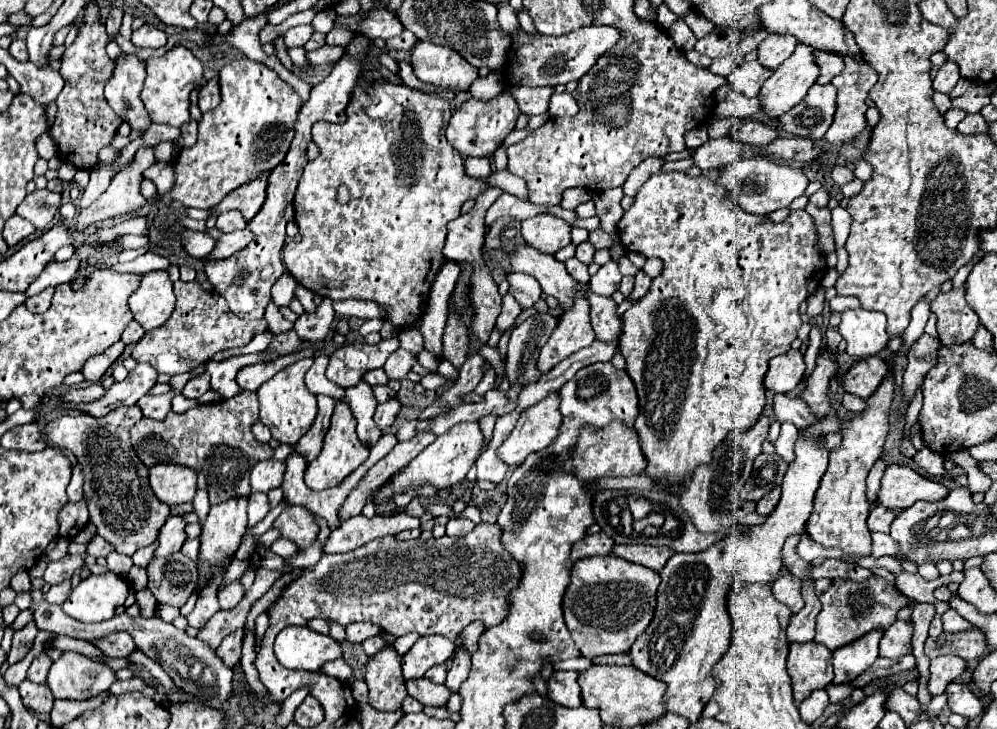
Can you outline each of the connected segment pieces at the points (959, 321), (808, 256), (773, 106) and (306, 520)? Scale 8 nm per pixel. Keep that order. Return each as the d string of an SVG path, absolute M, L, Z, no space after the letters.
M965 288L939 294L931 304L937 316L937 332L943 346L969 344L979 328L979 316L967 306Z
M719 168L707 170L701 176L690 177L685 172L657 172L653 174L643 188L637 192L635 196L635 204L623 212L617 230L619 230L619 240L621 246L627 252L639 252L643 256L657 256L665 262L661 276L653 278L649 292L635 300L633 306L623 314L623 332L619 338L619 352L625 358L625 370L631 376L631 380L635 382L637 388L637 396L639 396L639 416L635 420L635 430L639 434L639 442L641 442L641 450L647 458L647 470L645 474L649 478L655 478L659 484L659 490L663 492L677 492L681 488L685 488L689 484L689 480L693 478L693 472L697 466L705 466L713 462L713 452L715 448L721 446L721 442L725 442L725 434L745 434L761 416L763 406L765 406L765 386L763 386L763 376L767 372L767 362L777 356L777 354L785 354L791 348L791 342L797 338L797 330L801 326L801 318L799 318L799 304L803 300L807 300L807 296L811 296L815 292L815 288L821 284L821 278L827 270L825 258L823 254L815 248L815 226L813 226L813 218L805 212L805 210L795 210L787 216L787 220L783 222L773 222L769 220L769 216L761 216L761 214L749 214L745 210L741 210L741 206L729 196L727 188L721 188L717 184L721 176Z
M799 44L791 58L781 64L773 76L761 86L759 100L769 118L779 118L783 112L799 104L807 90L817 82L817 62L815 48Z
M291 504L287 506L281 516L275 520L273 528L281 532L281 538L291 540L297 548L307 548L313 544L313 540L319 534L319 524L317 524L317 514L305 506Z

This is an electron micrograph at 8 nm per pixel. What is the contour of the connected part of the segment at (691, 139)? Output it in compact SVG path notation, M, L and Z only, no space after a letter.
M695 128L695 130L691 130L691 132L685 134L687 148L699 148L705 140L709 140L707 138L707 128Z

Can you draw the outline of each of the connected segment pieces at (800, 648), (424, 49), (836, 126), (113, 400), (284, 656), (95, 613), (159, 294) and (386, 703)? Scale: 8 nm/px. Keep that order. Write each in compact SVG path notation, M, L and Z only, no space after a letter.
M815 642L791 644L787 672L793 684L793 698L801 702L813 690L825 688L833 680L833 652Z
M417 42L411 48L411 66L421 82L455 92L469 92L471 84L479 78L477 68L457 52L431 42Z
M863 54L857 58L857 56L847 56L845 58L845 70L831 82L835 88L837 88L837 112L833 116L833 124L829 126L829 130L825 132L823 140L831 146L835 144L843 144L847 140L853 140L857 134L861 134L867 126L867 118L865 118L865 112L867 112L867 96L869 96L869 90L873 88L873 84L877 82L877 72L871 68L871 64L865 62Z
M137 364L137 368L133 372L129 372L129 376L123 382L115 382L105 392L103 398L89 402L89 404L63 404L63 406L67 406L67 408L77 406L79 410L83 410L91 416L105 416L119 404L125 404L125 406L135 404L141 396L145 396L157 384L157 376L159 376L159 372L151 364Z
M289 626L275 638L275 656L285 668L317 672L325 662L343 658L343 650L329 634L319 634L307 626Z
M105 572L91 574L63 602L63 612L79 622L103 622L115 614L115 608L125 602L129 584L125 578Z
M165 270L145 274L139 288L129 296L129 308L145 332L165 324L175 308L173 282L169 280L169 274Z
M383 646L377 654L367 660L365 682L369 686L371 706L383 712L393 712L401 708L405 700L405 678L401 672L403 656L391 646Z

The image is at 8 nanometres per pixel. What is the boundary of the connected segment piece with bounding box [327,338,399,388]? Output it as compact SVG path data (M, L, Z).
M381 340L379 344L345 344L339 346L329 360L327 378L335 382L339 388L351 388L359 384L365 372L381 368L389 354L399 348L399 340Z

